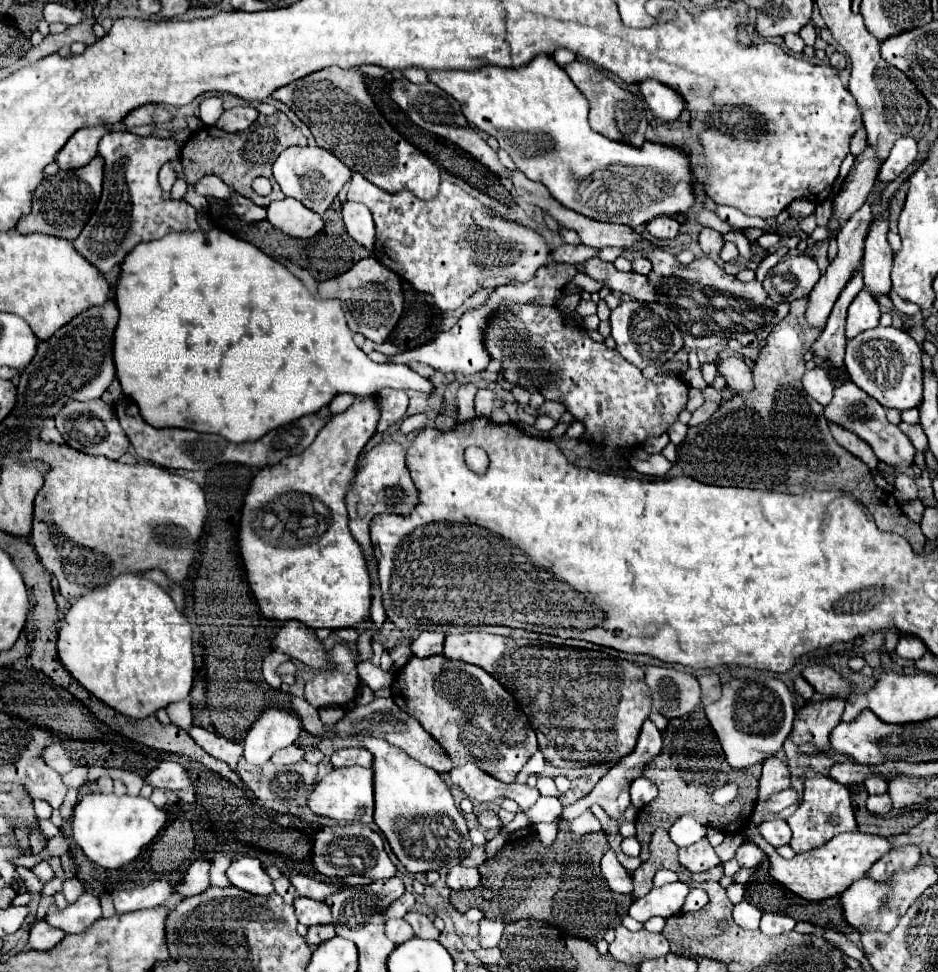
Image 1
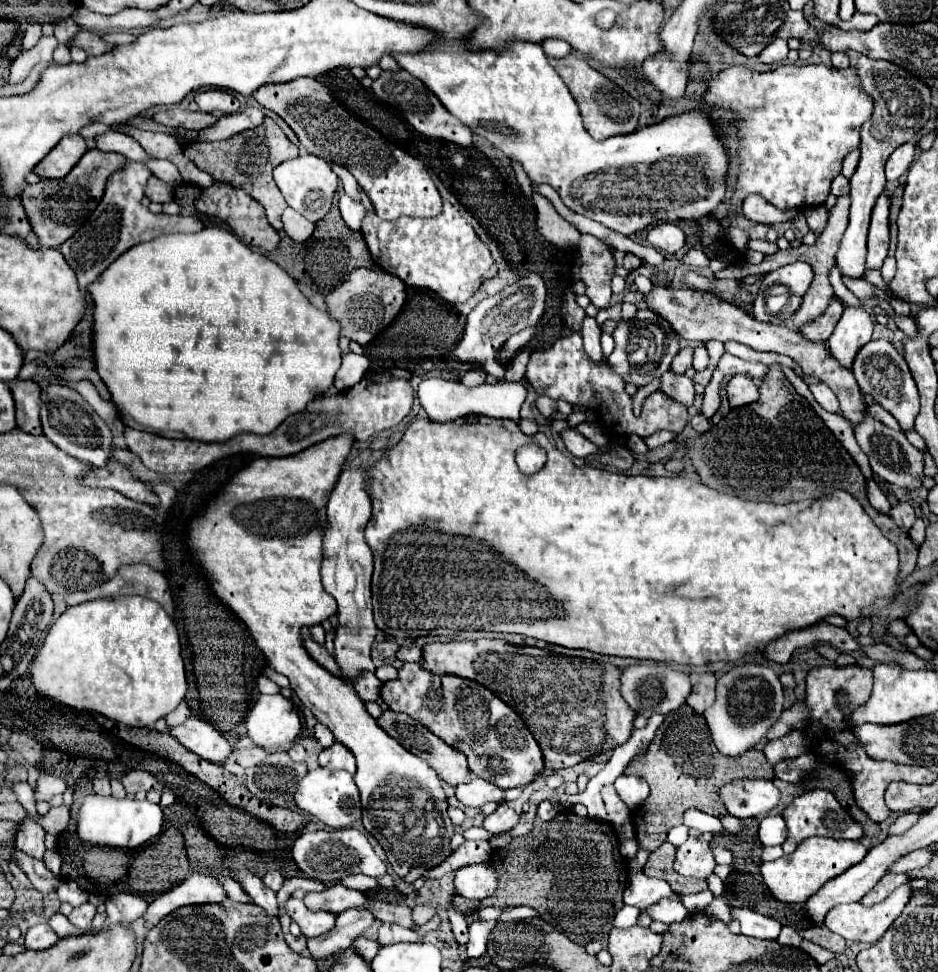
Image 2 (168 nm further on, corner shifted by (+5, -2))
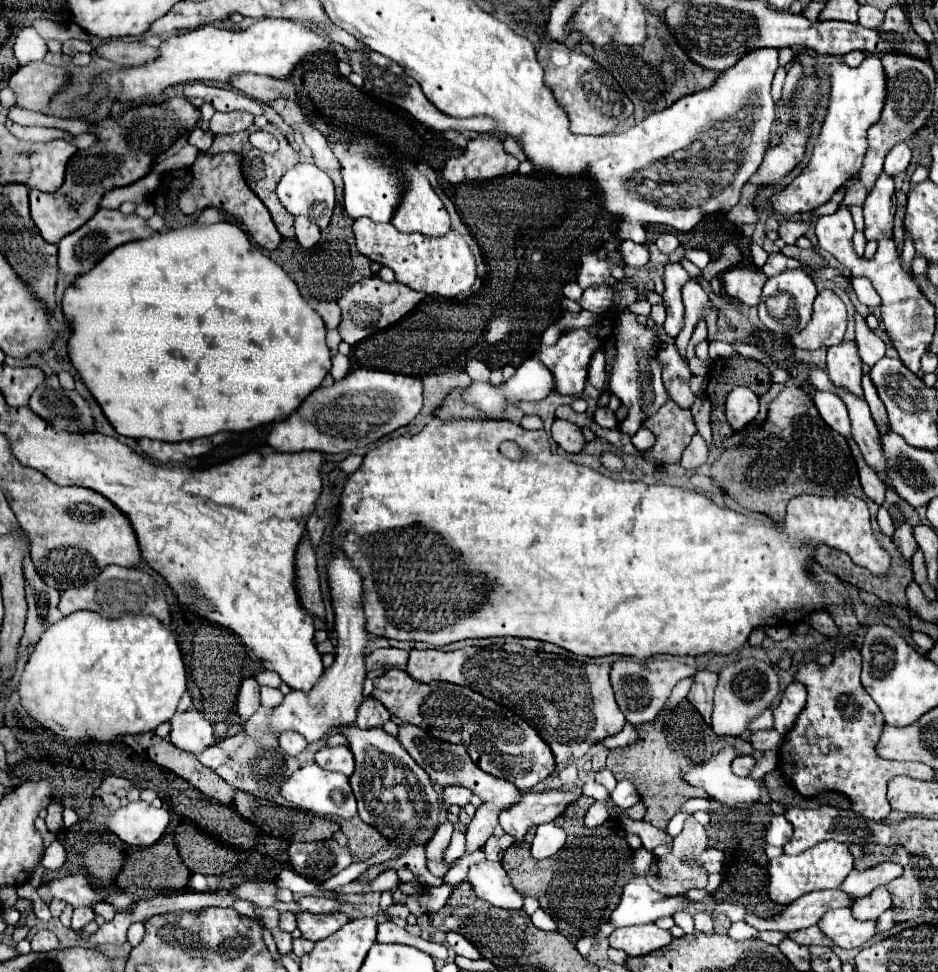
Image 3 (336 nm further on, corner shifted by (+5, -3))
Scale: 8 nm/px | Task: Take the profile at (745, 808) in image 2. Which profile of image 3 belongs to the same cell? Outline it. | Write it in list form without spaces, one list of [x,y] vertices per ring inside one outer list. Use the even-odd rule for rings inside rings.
[[[725,749],[711,761],[685,771],[683,779],[705,789],[713,801],[727,807],[749,807],[757,803],[763,793],[763,783],[751,777],[733,775],[727,759],[735,759],[733,749]]]

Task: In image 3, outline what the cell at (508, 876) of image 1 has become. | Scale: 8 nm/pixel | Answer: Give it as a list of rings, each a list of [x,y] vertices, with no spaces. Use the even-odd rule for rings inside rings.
[[[581,797],[577,803],[567,807],[565,815],[555,819],[555,823],[567,831],[567,843],[553,857],[543,861],[535,861],[531,857],[529,847],[535,827],[527,831],[523,843],[511,845],[501,857],[501,865],[509,873],[513,889],[523,897],[535,897],[539,901],[539,907],[553,917],[559,933],[569,941],[595,937],[599,925],[607,923],[609,915],[617,907],[621,887],[633,877],[633,849],[625,841],[621,823],[617,819],[607,819],[597,827],[587,827],[583,823],[583,817],[591,803],[591,797]]]

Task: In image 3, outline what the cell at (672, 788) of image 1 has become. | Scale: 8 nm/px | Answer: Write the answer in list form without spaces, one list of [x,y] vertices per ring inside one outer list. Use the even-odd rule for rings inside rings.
[[[687,699],[681,701],[673,711],[659,713],[655,721],[637,725],[637,729],[639,729],[639,741],[609,751],[607,767],[613,771],[615,779],[629,779],[631,783],[635,783],[641,801],[647,807],[643,821],[655,825],[661,831],[667,829],[669,819],[681,809],[681,805],[687,799],[707,797],[703,789],[691,787],[689,783],[685,783],[685,779],[681,779],[683,769],[689,769],[697,763],[705,763],[705,759],[711,759],[725,747],[737,749],[739,755],[753,755],[753,747],[749,741],[743,741],[739,737],[715,735],[713,729],[701,719],[697,709]]]

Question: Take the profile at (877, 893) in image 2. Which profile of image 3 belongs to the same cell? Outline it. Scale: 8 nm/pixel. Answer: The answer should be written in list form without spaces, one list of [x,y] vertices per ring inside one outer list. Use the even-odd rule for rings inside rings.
[[[877,887],[873,889],[869,895],[857,899],[853,903],[853,917],[861,919],[861,921],[867,921],[867,919],[877,919],[883,911],[887,911],[891,907],[893,899],[887,891],[887,887]]]

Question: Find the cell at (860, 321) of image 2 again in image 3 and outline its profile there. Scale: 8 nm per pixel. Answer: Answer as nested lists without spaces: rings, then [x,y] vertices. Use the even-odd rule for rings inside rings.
[[[841,341],[827,349],[827,373],[835,385],[847,387],[855,395],[863,397],[861,389],[861,357],[855,341]]]

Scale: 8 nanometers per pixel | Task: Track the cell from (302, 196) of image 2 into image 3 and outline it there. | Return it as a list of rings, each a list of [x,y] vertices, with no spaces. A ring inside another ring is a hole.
[[[297,163],[277,183],[277,195],[283,207],[293,215],[315,219],[323,229],[333,215],[335,187],[331,177],[313,163]]]

